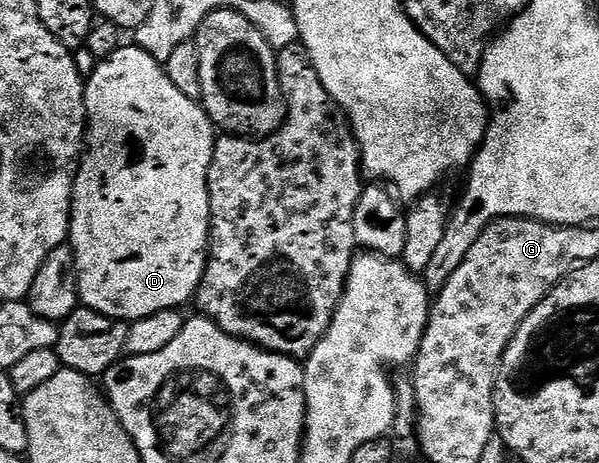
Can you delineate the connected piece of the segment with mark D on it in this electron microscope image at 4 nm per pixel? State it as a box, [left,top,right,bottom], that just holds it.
[69,46,217,322]

